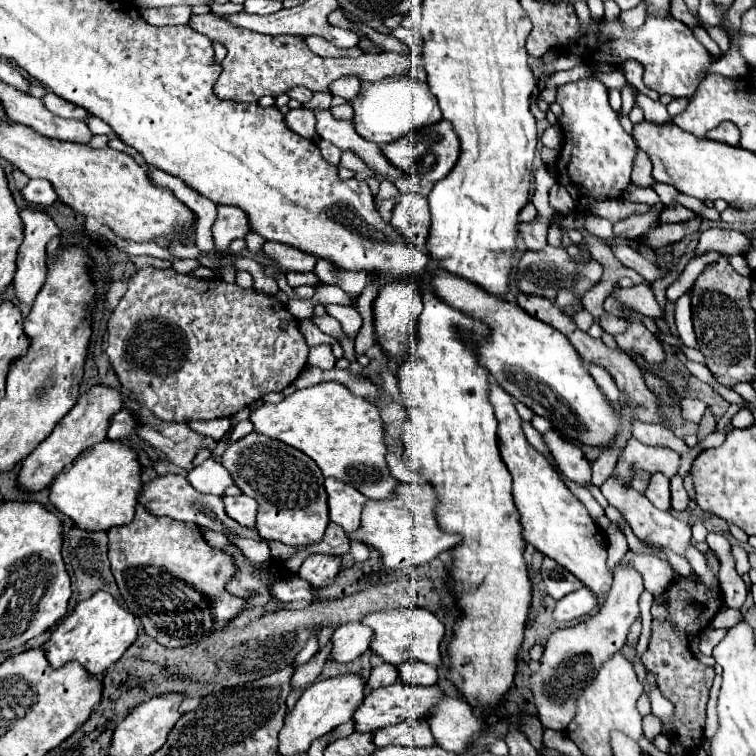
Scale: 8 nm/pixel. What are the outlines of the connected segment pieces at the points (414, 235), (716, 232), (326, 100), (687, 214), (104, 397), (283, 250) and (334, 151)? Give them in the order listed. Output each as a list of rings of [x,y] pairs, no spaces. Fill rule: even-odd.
[[[402,194],[400,202],[394,206],[392,222],[390,222],[410,244],[414,244],[418,250],[424,252],[426,234],[430,232],[430,212],[428,212],[428,200],[418,194]]]
[[[710,228],[708,232],[702,232],[700,244],[694,252],[694,258],[708,254],[712,250],[720,254],[746,254],[750,248],[750,238],[742,232],[732,232],[730,228]]]
[[[316,92],[314,98],[304,104],[304,108],[324,108],[324,110],[328,110],[330,102],[332,102],[332,94],[330,92]]]
[[[672,200],[660,214],[660,222],[686,222],[686,220],[692,220],[692,218],[696,218],[696,214],[688,208],[684,208],[676,200]]]
[[[96,384],[88,392],[84,392],[78,398],[76,406],[60,420],[58,426],[54,426],[52,434],[48,438],[44,438],[44,442],[38,444],[38,448],[28,458],[24,458],[20,474],[18,474],[20,486],[26,490],[34,490],[34,492],[50,486],[52,480],[56,478],[56,474],[64,466],[68,466],[82,450],[86,450],[94,442],[100,442],[106,438],[110,418],[114,418],[114,414],[118,414],[118,410],[122,410],[122,408],[124,408],[124,396],[120,390],[114,390],[104,384]]]
[[[266,242],[262,250],[286,272],[310,272],[316,264],[314,256],[302,254],[302,250],[294,250],[294,246],[286,246],[282,242]]]
[[[320,140],[317,144],[323,158],[330,164],[338,167],[340,164],[341,150],[327,140]]]

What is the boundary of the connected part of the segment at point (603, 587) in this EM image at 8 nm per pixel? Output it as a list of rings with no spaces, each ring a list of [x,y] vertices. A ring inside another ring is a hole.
[[[496,382],[490,384],[490,402],[498,420],[498,444],[500,454],[514,478],[512,498],[520,512],[522,536],[544,556],[550,556],[560,566],[570,570],[592,592],[606,596],[612,586],[612,572],[606,560],[604,534],[590,518],[584,504],[568,490],[562,476],[554,470],[544,454],[528,444],[520,428],[522,420],[514,408],[514,398],[506,394]]]

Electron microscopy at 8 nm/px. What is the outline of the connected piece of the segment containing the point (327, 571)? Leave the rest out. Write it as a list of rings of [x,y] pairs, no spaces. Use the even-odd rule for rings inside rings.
[[[310,554],[300,570],[298,576],[312,584],[314,588],[322,588],[328,580],[332,580],[340,570],[340,558],[330,558],[324,554]]]

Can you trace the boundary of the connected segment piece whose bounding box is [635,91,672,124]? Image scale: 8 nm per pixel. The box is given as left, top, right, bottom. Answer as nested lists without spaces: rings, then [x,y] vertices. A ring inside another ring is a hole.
[[[636,92],[635,103],[642,108],[644,112],[644,118],[652,124],[668,124],[672,122],[672,116],[668,114],[666,106],[658,100],[652,100],[648,96],[644,96],[642,92]]]

